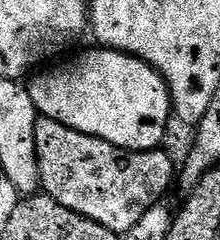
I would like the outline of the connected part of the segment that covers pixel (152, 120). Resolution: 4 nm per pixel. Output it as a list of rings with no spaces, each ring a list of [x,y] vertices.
[[[92,47],[69,65],[44,72],[37,72],[27,82],[28,94],[40,117],[54,119],[74,131],[82,131],[82,135],[94,135],[119,149],[146,151],[165,144],[168,120],[174,117],[172,96],[162,74],[142,59]]]

